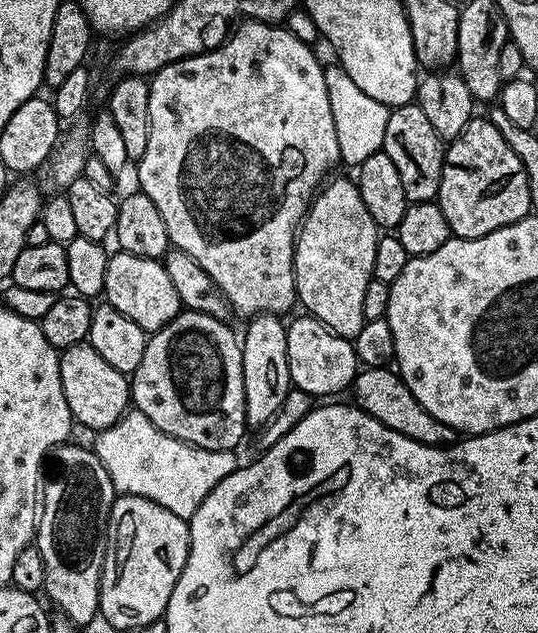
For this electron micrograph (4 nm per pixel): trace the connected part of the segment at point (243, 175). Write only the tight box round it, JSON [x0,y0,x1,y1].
[136,19,340,319]

